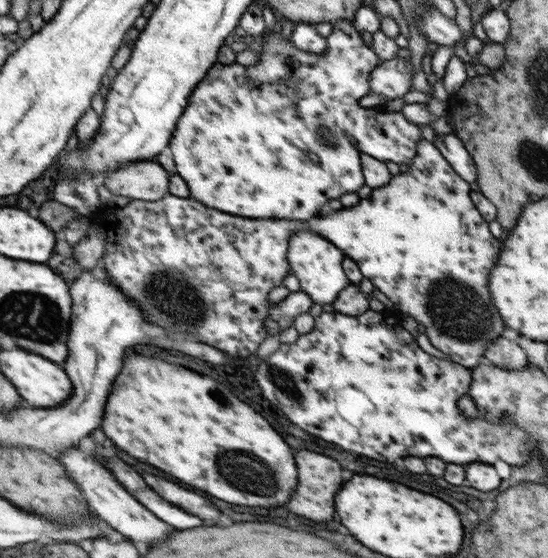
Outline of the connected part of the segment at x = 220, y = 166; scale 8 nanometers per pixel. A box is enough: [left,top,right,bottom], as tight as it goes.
[170,19,421,219]

